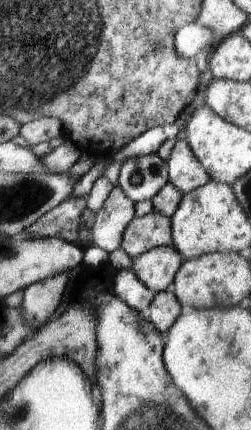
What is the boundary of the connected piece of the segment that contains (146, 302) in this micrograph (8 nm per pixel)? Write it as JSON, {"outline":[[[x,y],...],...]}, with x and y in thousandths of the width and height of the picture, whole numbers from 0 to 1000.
{"outline":[[[482,626],[454,647],[450,677],[570,740],[594,744],[598,712],[622,681],[562,660],[522,626]]]}

